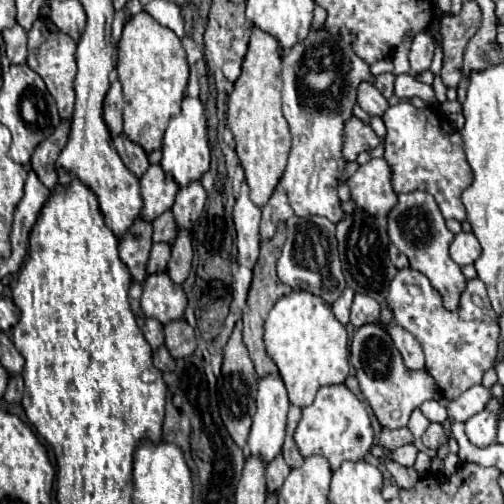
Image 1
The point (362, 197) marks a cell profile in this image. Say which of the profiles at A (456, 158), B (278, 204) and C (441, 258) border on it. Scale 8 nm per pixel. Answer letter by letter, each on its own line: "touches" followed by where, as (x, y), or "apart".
A: touches (390, 175)
B: apart
C: touches (393, 206)

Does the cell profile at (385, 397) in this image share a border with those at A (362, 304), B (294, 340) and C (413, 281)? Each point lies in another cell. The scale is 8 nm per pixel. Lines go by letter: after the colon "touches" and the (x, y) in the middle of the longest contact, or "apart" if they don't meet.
A: touches (367, 323)
B: touches (348, 354)
C: touches (434, 380)

